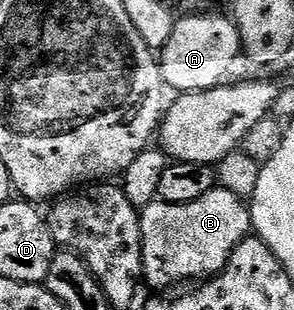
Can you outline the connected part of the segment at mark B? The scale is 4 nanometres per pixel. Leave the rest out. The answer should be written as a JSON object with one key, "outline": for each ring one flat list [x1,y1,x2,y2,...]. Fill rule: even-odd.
{"outline":[[215,188,200,200,188,204,172,204,155,200,141,207,142,276,145,285,155,286,155,291,166,292,177,282,209,280,221,273,230,263,235,248,251,233,250,207,232,192]]}

